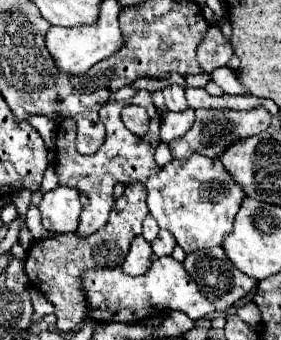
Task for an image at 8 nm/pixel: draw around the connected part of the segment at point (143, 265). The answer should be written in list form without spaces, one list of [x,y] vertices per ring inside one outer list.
[[[137,236],[131,244],[131,250],[125,258],[125,264],[123,264],[123,272],[129,274],[129,276],[139,276],[139,274],[145,274],[149,268],[151,268],[151,244],[145,242],[143,236]]]

